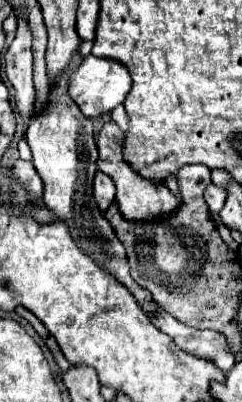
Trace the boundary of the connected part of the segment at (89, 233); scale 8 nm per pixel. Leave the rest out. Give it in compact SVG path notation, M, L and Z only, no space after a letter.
M76 53L76 59L68 65L68 69L60 75L58 83L52 85L52 95L48 101L48 107L44 111L38 111L34 121L30 123L26 131L26 141L32 149L34 167L44 183L44 203L50 209L50 213L56 215L58 221L64 221L70 227L70 235L74 243L104 271L112 273L116 281L120 281L128 291L136 297L138 305L150 303L152 295L144 291L130 275L130 263L124 251L124 245L116 237L112 225L106 221L104 213L98 209L94 197L92 197L92 181L96 173L96 143L92 135L92 123L88 117L80 113L80 107L72 101L68 95L70 75L72 69L80 65L82 57Z

